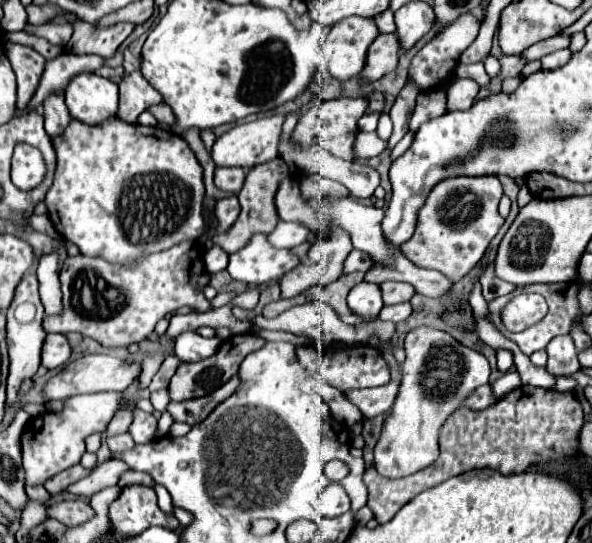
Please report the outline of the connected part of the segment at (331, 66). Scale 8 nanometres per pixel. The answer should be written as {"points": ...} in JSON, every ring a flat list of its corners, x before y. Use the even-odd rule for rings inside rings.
{"points":[[348,16,336,22,322,44,328,72,338,80,352,80,366,68,368,48,380,34,374,18]]}

